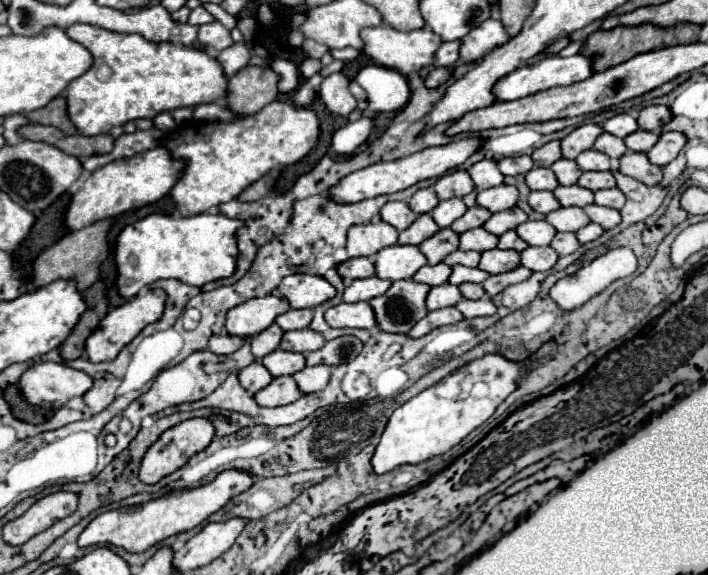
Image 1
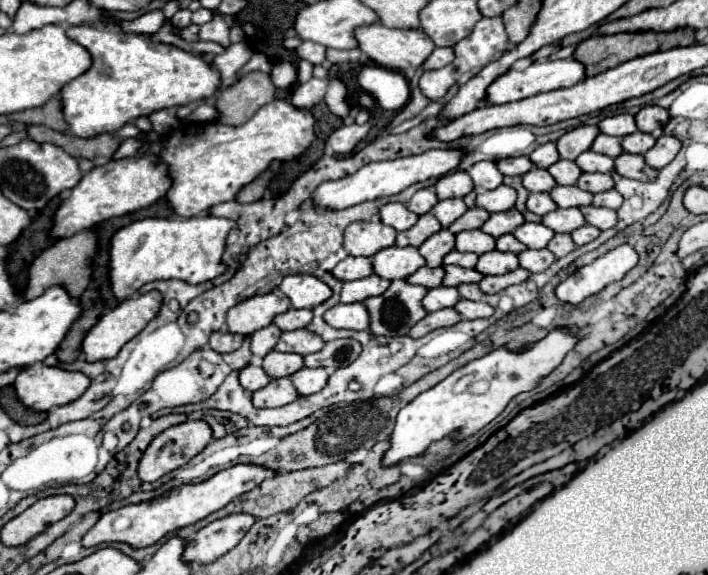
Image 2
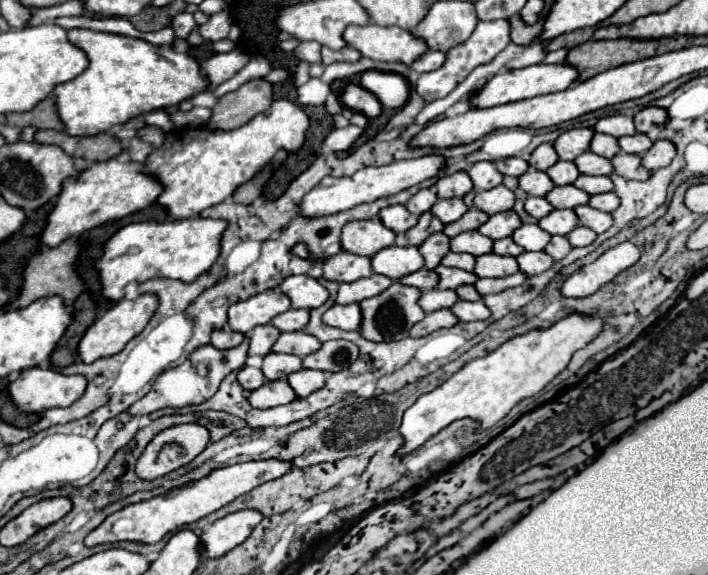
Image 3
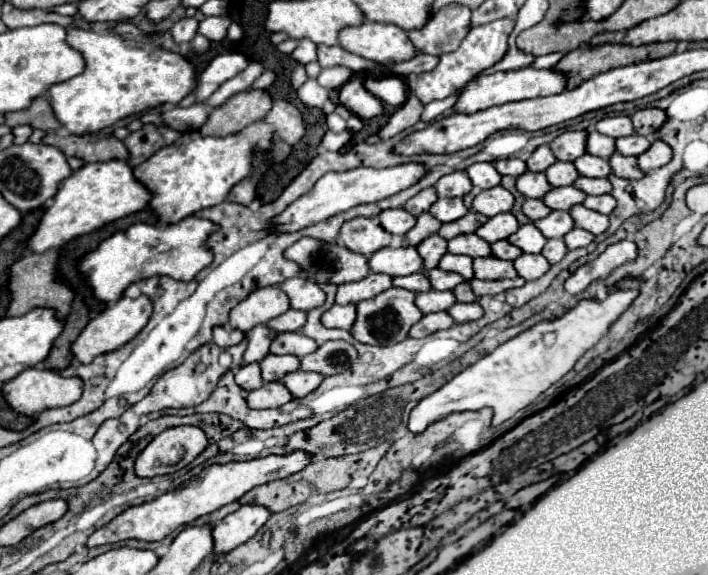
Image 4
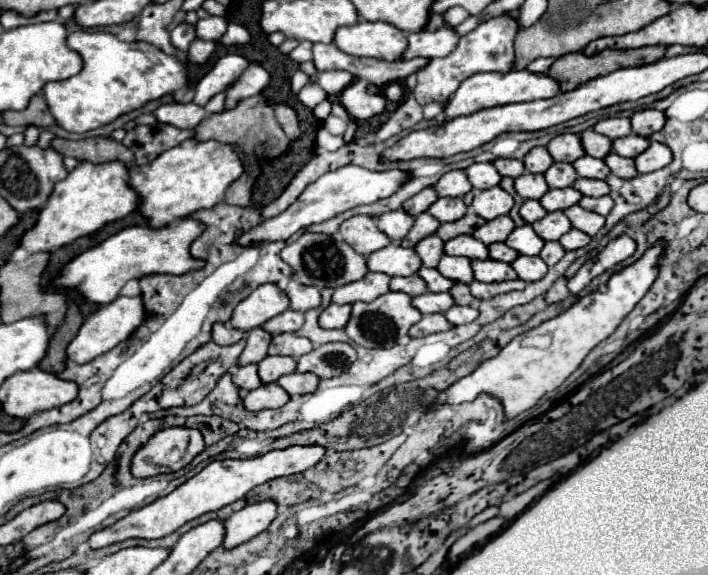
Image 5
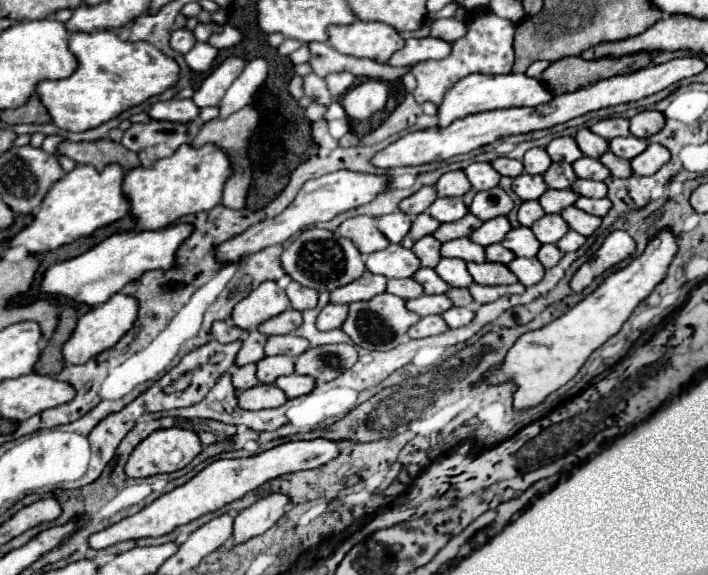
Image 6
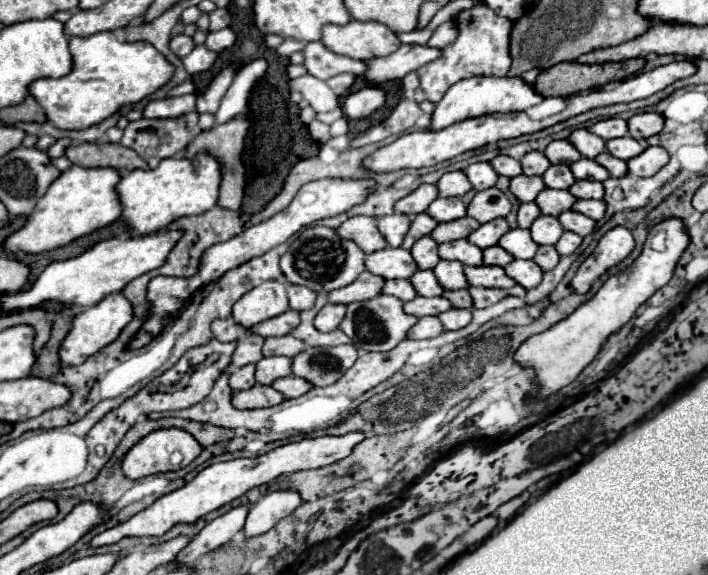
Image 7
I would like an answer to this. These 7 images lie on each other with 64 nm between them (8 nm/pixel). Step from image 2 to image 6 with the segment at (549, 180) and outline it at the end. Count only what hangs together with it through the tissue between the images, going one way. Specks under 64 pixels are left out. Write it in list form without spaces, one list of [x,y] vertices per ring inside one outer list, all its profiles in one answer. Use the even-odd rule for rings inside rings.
[[[520,174],[512,182],[512,190],[520,200],[538,200],[546,192],[546,184],[542,176],[532,176],[532,174]]]

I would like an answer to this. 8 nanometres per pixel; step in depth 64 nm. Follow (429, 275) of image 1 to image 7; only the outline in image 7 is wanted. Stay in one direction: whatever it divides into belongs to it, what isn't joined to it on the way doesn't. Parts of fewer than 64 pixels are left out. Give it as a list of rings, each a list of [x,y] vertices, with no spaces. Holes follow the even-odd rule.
[[[388,280],[382,288],[382,294],[390,294],[390,296],[396,296],[398,300],[402,302],[408,302],[412,298],[416,298],[416,290],[412,288],[410,280]]]

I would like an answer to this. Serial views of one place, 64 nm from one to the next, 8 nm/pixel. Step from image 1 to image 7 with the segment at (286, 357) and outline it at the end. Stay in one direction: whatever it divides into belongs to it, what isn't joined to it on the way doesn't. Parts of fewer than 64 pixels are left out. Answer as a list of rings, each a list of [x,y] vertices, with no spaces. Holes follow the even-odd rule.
[[[286,356],[262,358],[256,364],[256,382],[258,384],[272,384],[276,378],[284,378],[290,374],[292,374],[292,362]]]

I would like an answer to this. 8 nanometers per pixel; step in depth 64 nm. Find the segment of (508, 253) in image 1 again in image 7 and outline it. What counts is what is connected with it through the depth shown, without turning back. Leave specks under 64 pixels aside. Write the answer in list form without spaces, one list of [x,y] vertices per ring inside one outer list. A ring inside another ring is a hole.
[[[464,266],[464,274],[470,286],[484,288],[512,288],[516,282],[506,276],[500,266]]]

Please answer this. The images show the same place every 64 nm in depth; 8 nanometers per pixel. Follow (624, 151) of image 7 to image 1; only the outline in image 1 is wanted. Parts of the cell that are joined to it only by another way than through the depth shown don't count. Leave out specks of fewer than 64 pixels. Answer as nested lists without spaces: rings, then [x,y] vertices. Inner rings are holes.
[[[636,130],[624,138],[624,144],[632,152],[648,152],[656,144],[656,140],[658,140],[656,134],[646,132],[646,130]]]

